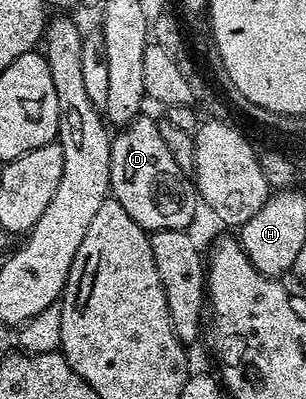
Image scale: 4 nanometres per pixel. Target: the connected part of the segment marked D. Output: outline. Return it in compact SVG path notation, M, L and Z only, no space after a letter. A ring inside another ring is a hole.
M137 117L112 135L110 153L110 195L138 221L143 231L188 231L196 219L198 196L193 180L178 169L166 141L162 141L159 122Z

